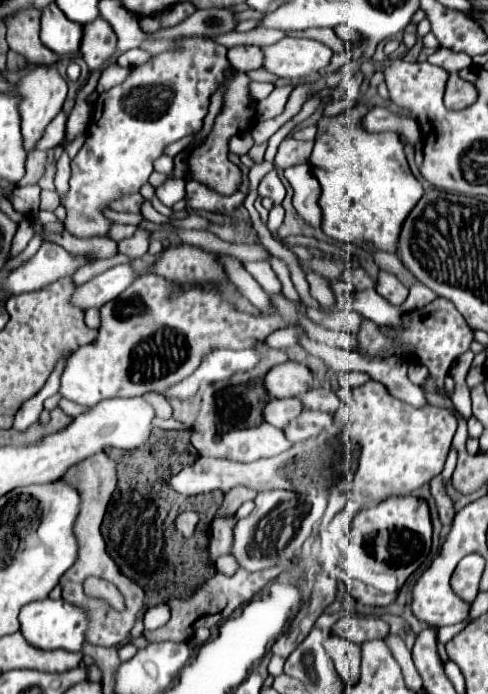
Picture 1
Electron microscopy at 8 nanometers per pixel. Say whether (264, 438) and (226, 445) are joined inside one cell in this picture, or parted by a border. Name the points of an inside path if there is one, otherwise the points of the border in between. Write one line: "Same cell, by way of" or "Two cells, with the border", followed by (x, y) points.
Same cell, by way of (245, 435)

